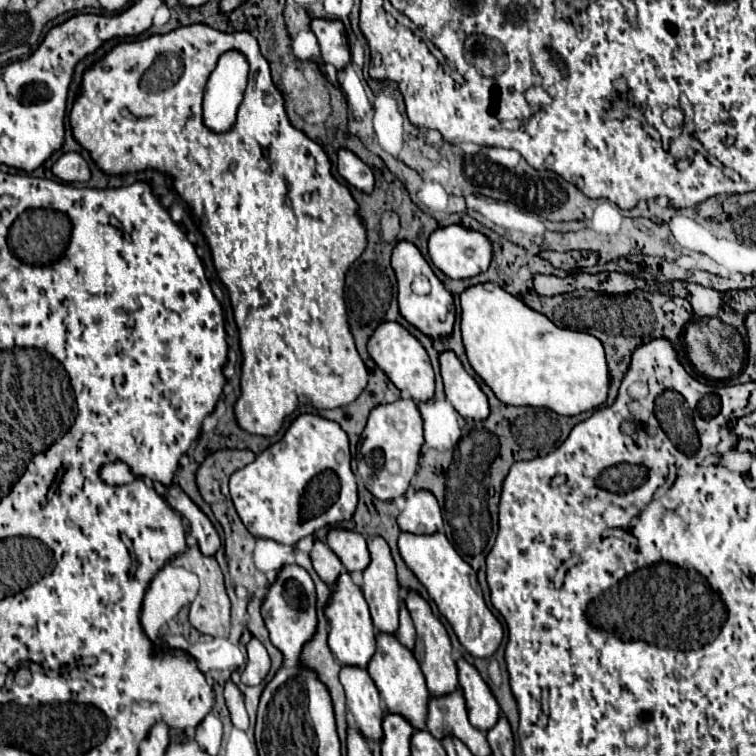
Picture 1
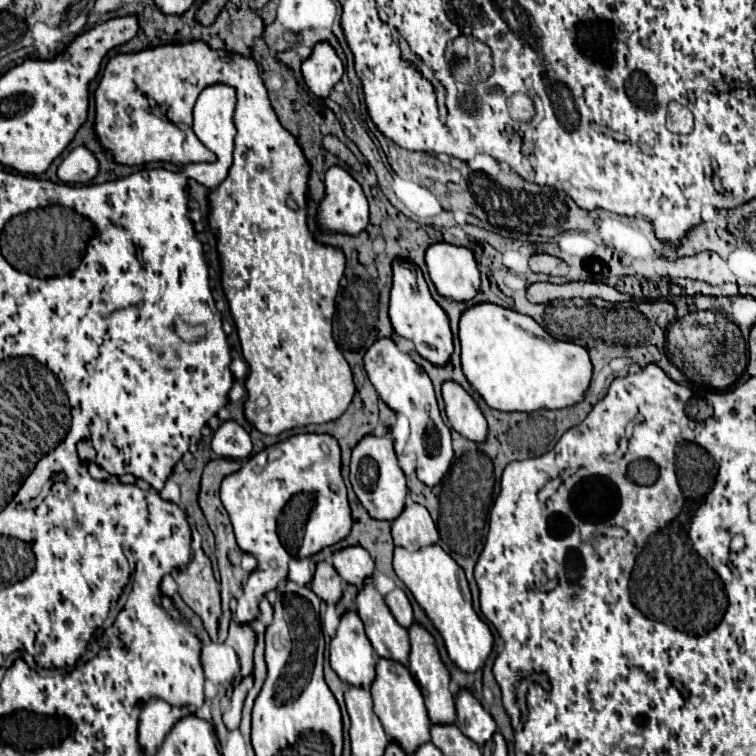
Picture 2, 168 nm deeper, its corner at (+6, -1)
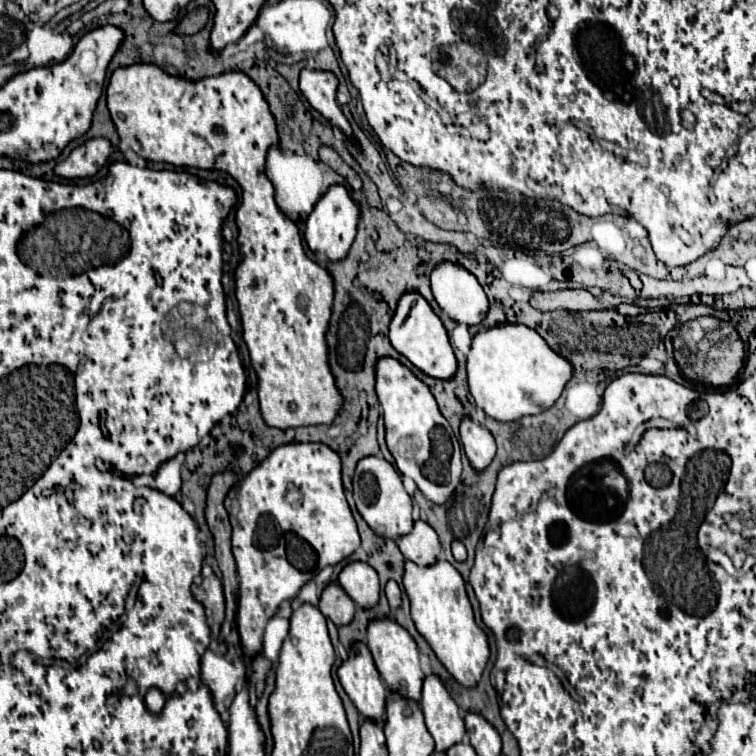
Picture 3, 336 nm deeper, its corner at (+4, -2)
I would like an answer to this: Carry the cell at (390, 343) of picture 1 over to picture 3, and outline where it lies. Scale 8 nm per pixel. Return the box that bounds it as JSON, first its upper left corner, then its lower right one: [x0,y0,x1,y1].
[377,359,461,505]

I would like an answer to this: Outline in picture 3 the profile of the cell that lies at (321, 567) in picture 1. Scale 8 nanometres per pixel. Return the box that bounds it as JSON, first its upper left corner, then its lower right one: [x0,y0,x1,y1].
[319,583,355,627]

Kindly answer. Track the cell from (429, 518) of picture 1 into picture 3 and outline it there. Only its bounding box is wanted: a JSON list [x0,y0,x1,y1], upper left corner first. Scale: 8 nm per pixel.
[399,521,441,567]

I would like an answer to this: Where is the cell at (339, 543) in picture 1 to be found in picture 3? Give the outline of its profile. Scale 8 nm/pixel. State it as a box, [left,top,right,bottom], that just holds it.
[339,563,379,609]

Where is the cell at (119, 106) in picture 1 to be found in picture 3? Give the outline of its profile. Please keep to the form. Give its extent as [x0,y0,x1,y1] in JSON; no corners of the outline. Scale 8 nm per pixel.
[107,65,341,429]

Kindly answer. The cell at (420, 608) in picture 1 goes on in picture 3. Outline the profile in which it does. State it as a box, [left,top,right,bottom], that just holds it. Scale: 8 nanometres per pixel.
[421,675,465,751]

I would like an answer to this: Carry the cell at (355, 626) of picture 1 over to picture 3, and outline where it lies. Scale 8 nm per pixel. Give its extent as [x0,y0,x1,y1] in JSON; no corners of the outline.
[337,643,387,723]

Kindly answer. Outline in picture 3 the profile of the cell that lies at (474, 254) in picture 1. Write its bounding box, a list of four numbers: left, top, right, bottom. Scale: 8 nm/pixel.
[431,263,489,325]

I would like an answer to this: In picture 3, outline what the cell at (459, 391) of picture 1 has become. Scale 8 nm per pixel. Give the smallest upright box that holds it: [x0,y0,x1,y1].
[461,419,495,473]

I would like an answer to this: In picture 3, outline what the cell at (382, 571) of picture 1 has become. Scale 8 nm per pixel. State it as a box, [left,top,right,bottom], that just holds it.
[367,619,425,703]

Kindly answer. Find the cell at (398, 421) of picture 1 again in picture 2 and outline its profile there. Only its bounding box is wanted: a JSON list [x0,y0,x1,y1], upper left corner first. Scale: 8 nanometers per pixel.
[351,428,407,520]

